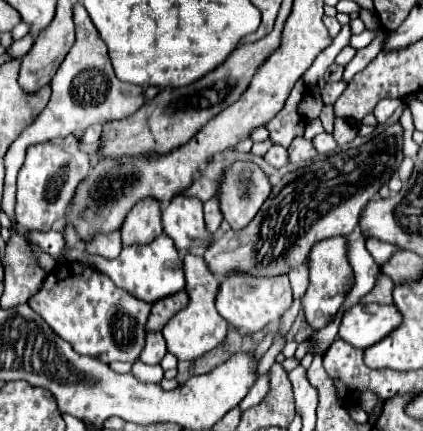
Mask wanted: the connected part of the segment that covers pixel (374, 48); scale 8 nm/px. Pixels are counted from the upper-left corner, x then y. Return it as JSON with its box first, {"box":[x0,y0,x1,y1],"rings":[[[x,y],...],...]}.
{"box":[342,27,388,83],"rings":[[[380,27],[380,29],[376,31],[376,37],[372,39],[372,43],[370,43],[368,47],[356,51],[356,57],[354,57],[354,59],[350,61],[350,65],[346,65],[346,69],[344,69],[344,77],[342,77],[344,83],[348,83],[356,73],[360,73],[360,71],[382,51],[382,45],[384,45],[386,37],[388,37],[388,31],[386,31],[384,27]]]}

